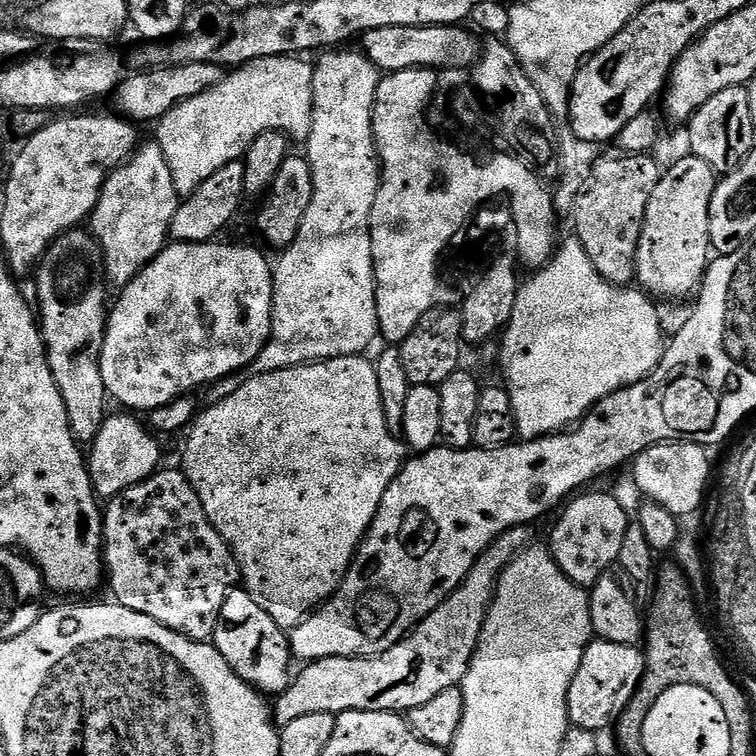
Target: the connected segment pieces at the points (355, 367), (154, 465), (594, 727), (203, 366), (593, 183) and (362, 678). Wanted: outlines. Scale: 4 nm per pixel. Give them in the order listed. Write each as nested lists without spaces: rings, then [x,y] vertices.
[[[367,355],[343,356],[333,360],[318,360],[315,364],[299,364],[297,368],[274,370],[270,374],[249,375],[242,386],[230,398],[205,407],[196,417],[187,433],[188,445],[184,448],[184,477],[194,486],[210,522],[218,530],[221,538],[232,549],[232,554],[240,565],[240,575],[243,587],[278,622],[278,626],[291,630],[299,626],[307,616],[312,615],[317,608],[340,589],[348,567],[360,543],[368,532],[369,526],[378,514],[378,506],[394,478],[406,463],[406,448],[391,432],[386,422],[386,414],[382,410],[382,394],[378,394],[378,374],[376,365]]]
[[[109,415],[102,430],[98,430],[98,438],[94,438],[90,445],[88,473],[97,497],[100,498],[111,498],[122,494],[122,490],[130,490],[130,486],[148,480],[161,467],[160,440],[149,431],[143,419],[135,420],[132,417],[135,415],[124,415],[128,416]]]
[[[593,639],[582,654],[578,674],[574,674],[570,682],[568,718],[571,727],[590,730],[597,734],[603,733],[603,728],[611,729],[630,702],[630,698],[634,698],[636,687],[639,686],[642,677],[644,654],[637,645]]]
[[[209,242],[207,244],[178,244],[169,243],[149,262],[137,276],[128,284],[123,285],[120,301],[111,305],[106,327],[104,330],[104,345],[100,355],[102,366],[102,382],[109,397],[120,404],[125,404],[125,409],[141,408],[142,413],[148,414],[152,409],[173,403],[180,396],[195,393],[195,388],[203,389],[205,386],[216,383],[217,380],[226,378],[235,372],[244,372],[251,369],[254,358],[262,354],[266,342],[272,333],[272,274],[273,265],[268,265],[268,260],[256,248],[243,248],[240,244],[220,244]]]
[[[648,154],[615,155],[605,155],[597,161],[590,171],[590,178],[578,194],[574,236],[582,242],[582,246],[586,246],[586,254],[590,254],[594,270],[598,270],[606,282],[628,286],[636,280],[636,255],[646,218],[646,206],[650,206],[650,194],[654,194],[658,186],[662,168]]]
[[[519,524],[514,526],[510,530],[506,530],[498,539],[492,543],[487,550],[485,550],[479,558],[474,562],[474,566],[470,570],[470,574],[464,583],[452,593],[451,596],[446,597],[446,599],[439,604],[439,606],[433,610],[433,612],[428,615],[424,621],[416,625],[403,640],[398,641],[396,645],[390,650],[386,650],[380,656],[327,656],[321,660],[313,660],[311,662],[305,663],[304,668],[295,673],[292,684],[286,689],[286,691],[281,694],[281,696],[275,697],[274,700],[274,723],[277,729],[286,727],[290,722],[294,722],[298,718],[303,718],[306,714],[330,714],[331,716],[337,717],[342,712],[398,712],[401,714],[406,714],[410,710],[414,710],[418,706],[426,706],[426,702],[430,702],[430,698],[434,698],[437,694],[442,694],[442,690],[450,690],[457,686],[463,685],[464,675],[468,673],[468,667],[472,661],[472,656],[476,652],[476,647],[480,641],[480,635],[484,629],[484,623],[488,617],[488,611],[492,606],[492,597],[496,595],[496,582],[500,579],[501,572],[504,572],[512,565],[512,559],[515,556],[520,555],[525,548],[533,547],[534,540],[532,540],[532,530],[534,530],[532,524]]]

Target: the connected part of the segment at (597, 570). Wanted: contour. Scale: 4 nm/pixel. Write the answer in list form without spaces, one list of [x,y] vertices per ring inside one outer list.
[[[585,491],[563,505],[564,513],[557,518],[556,525],[552,528],[552,544],[550,543],[552,556],[557,566],[563,570],[564,576],[585,590],[591,589],[592,585],[598,582],[598,578],[602,578],[602,574],[619,561],[622,538],[626,538],[626,530],[630,523],[627,510],[610,493],[592,491]]]

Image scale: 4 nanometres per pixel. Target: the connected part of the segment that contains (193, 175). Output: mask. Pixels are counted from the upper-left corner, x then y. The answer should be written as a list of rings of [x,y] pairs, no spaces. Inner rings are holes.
[[[299,55],[267,56],[241,64],[204,92],[205,113],[180,116],[186,108],[179,104],[159,121],[155,139],[166,154],[177,196],[189,196],[210,174],[244,157],[263,132],[283,132],[293,141],[307,141],[312,129],[313,65],[304,60]],[[228,116],[236,116],[236,124]]]

